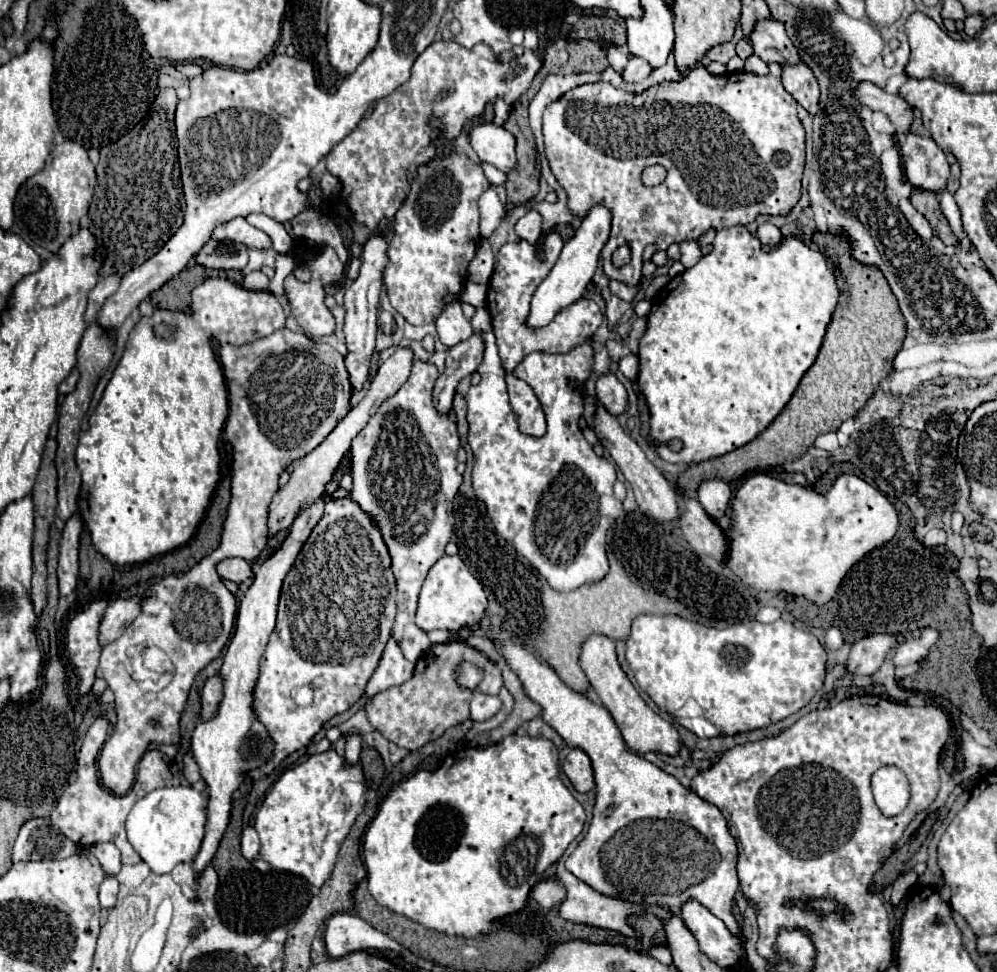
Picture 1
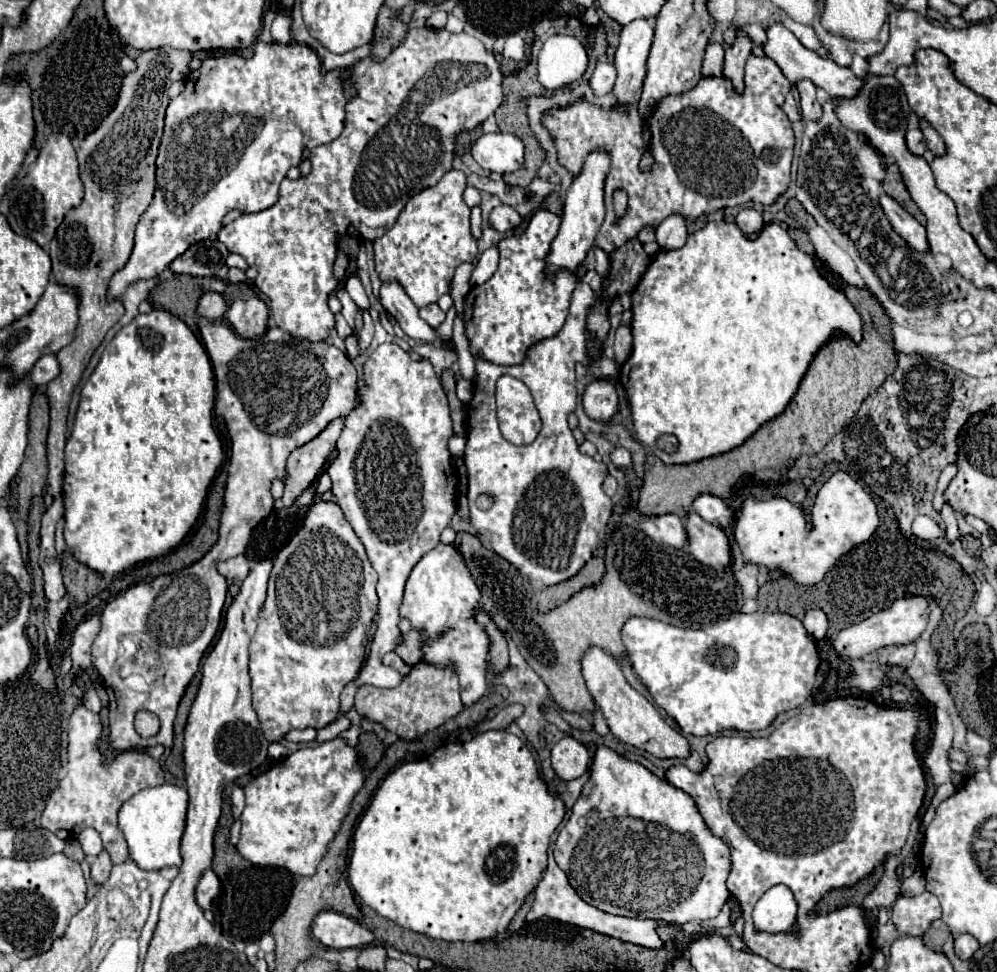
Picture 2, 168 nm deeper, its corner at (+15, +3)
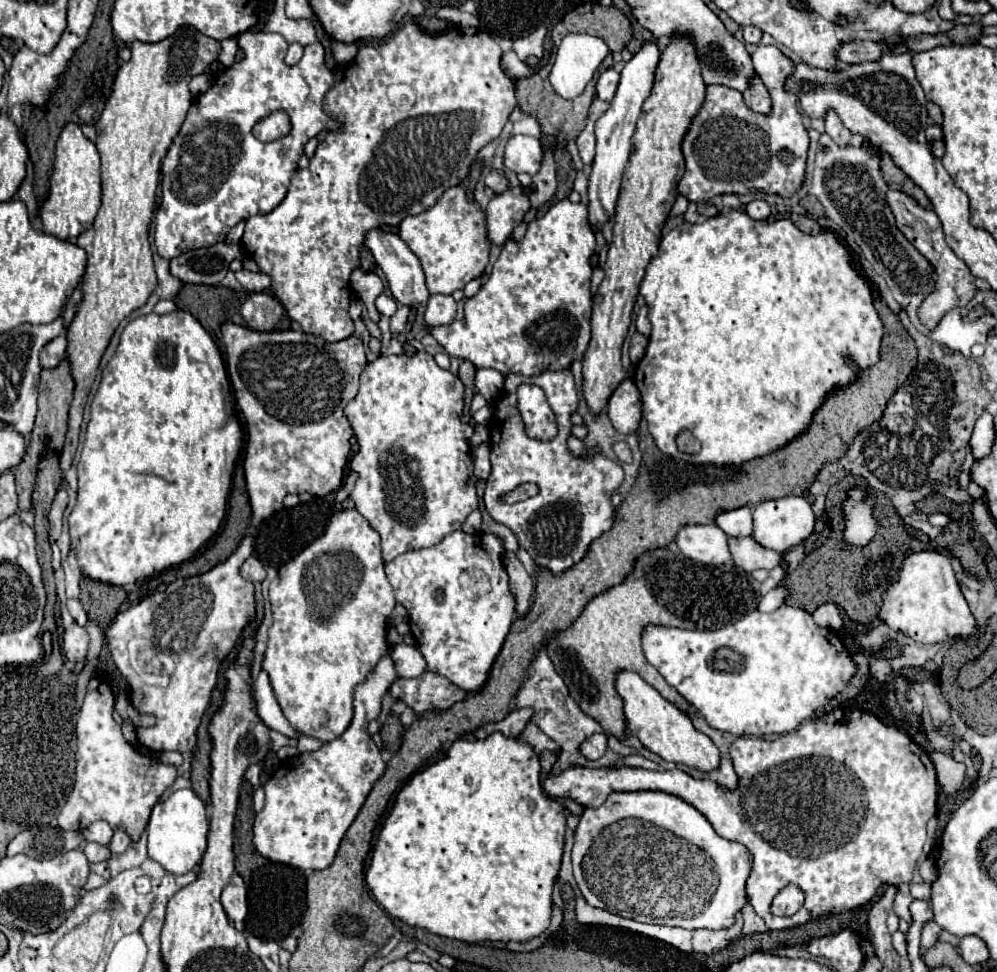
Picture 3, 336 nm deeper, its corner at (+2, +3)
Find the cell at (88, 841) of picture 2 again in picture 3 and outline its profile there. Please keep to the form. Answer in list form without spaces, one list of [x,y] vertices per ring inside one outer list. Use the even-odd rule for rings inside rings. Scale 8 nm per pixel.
[[[97,821],[97,823],[91,823],[89,827],[85,827],[83,837],[87,841],[95,841],[99,845],[109,845],[109,841],[113,837],[113,829],[105,821]]]

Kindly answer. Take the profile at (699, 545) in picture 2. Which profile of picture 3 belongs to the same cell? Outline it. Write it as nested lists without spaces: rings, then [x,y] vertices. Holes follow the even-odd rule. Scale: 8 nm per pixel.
[[[731,537],[729,539],[729,549],[733,553],[733,561],[737,567],[745,571],[755,571],[755,569],[775,569],[783,563],[783,553],[779,551],[769,551],[761,547],[753,537]]]

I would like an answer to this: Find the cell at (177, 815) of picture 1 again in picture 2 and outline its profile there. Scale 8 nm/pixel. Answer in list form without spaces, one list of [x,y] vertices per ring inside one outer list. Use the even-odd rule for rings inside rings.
[[[164,783],[158,787],[146,787],[128,799],[118,811],[118,827],[128,843],[130,857],[144,871],[158,871],[168,865],[180,865],[180,839],[186,827],[188,793],[182,787]]]

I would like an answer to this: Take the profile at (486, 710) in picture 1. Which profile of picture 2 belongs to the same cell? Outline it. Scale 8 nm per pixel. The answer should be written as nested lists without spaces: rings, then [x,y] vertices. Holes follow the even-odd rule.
[[[438,543],[412,569],[404,589],[404,601],[400,605],[400,617],[408,619],[414,629],[422,629],[426,633],[428,641],[422,647],[422,660],[432,665],[456,667],[464,707],[474,705],[486,693],[486,657],[490,641],[472,615],[478,599],[480,591],[464,567],[460,553],[452,545]]]

